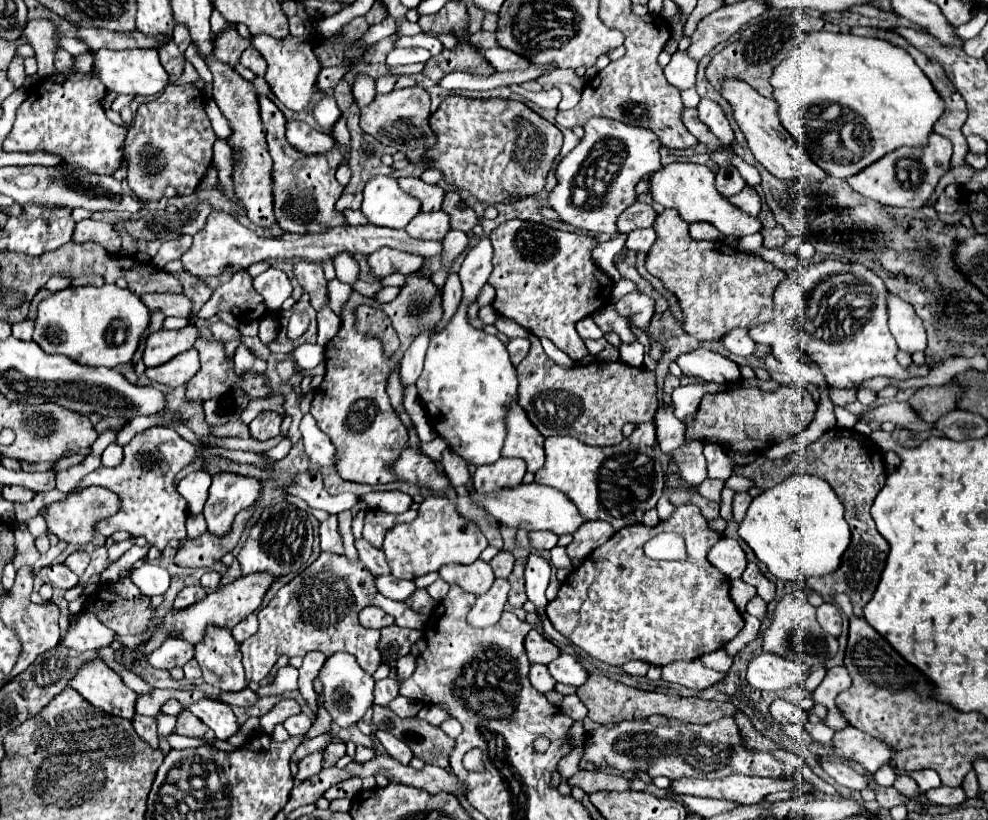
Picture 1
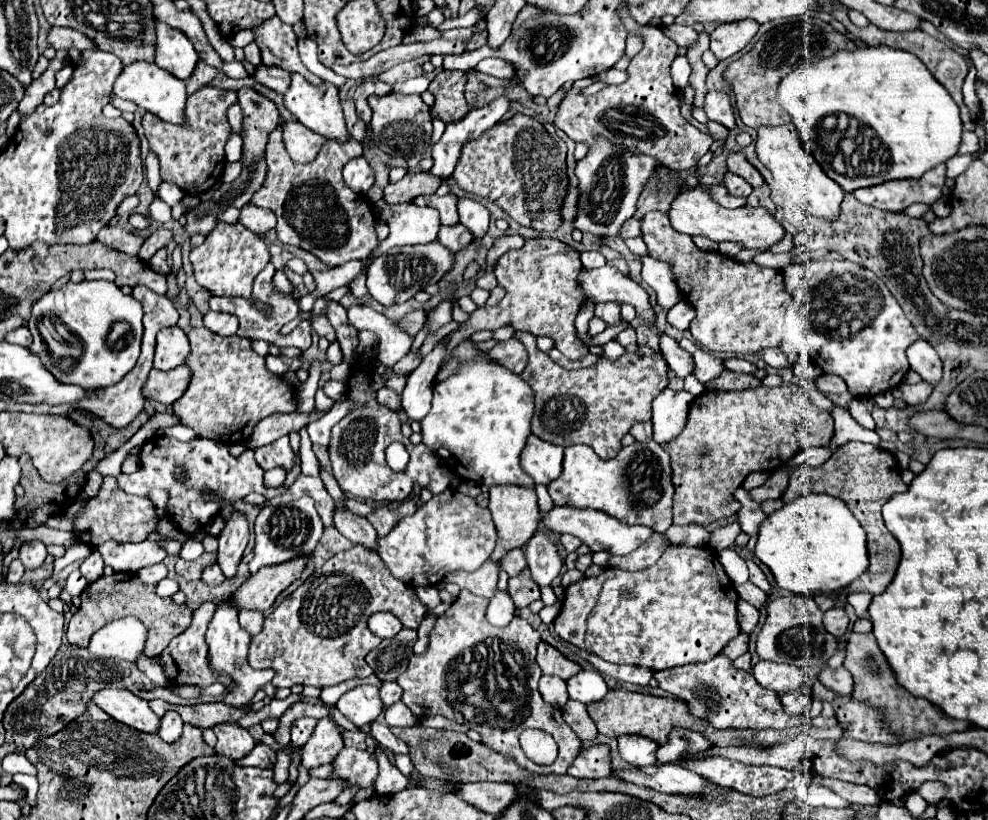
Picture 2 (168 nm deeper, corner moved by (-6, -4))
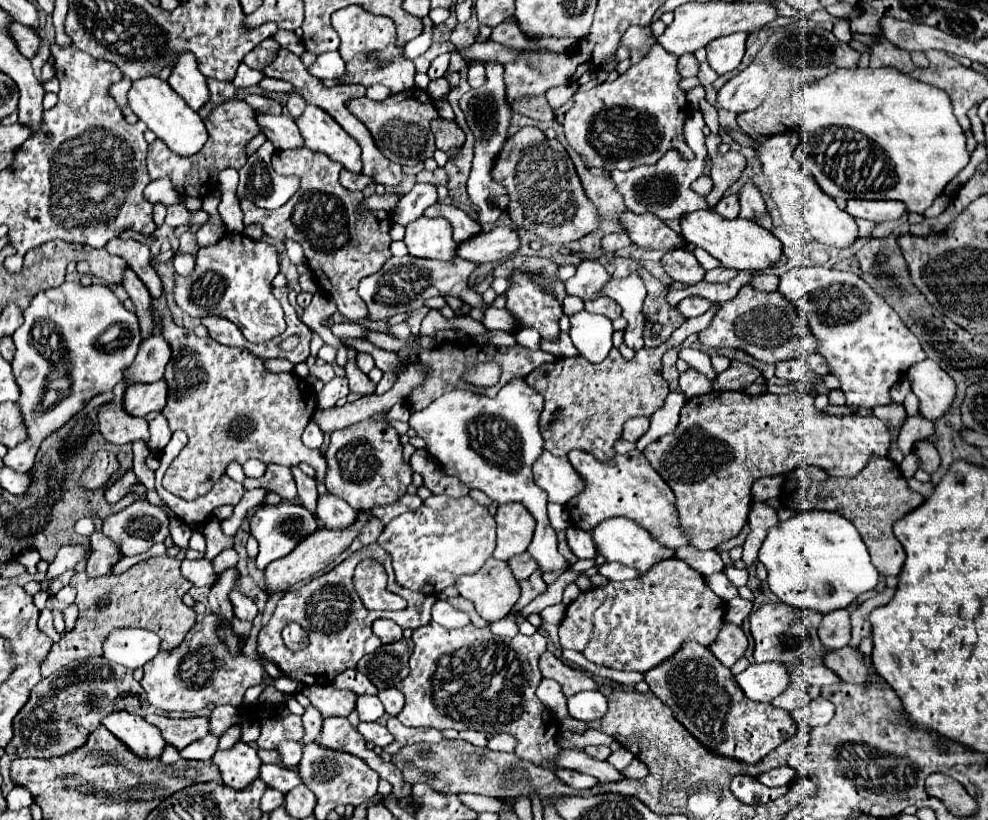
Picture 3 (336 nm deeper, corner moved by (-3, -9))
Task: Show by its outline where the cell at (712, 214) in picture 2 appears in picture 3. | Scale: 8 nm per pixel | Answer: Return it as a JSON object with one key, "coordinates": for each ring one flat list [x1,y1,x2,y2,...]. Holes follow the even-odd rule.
{"coordinates":[[708,209,708,211,688,213,684,215,684,219,680,219,680,223,684,239,708,251,714,259,720,261,720,267,736,271,764,271,768,267,774,267,782,257,782,243,774,237,770,229,764,229,758,223,748,223,740,217,736,217,736,221,734,219,728,221,714,209]]}

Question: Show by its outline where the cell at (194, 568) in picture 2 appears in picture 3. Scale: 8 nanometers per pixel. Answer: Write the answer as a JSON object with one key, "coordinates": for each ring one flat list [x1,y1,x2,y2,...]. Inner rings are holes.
{"coordinates":[[168,555,142,561,120,575,106,575,106,577,92,579,86,573,76,573,70,579,70,585,78,591,74,603,80,609,80,617,76,621,74,631,64,633,62,639,50,647,50,653,40,667,42,679,50,677,54,671,66,667,68,663,72,663,76,659,100,657,102,643,114,629,140,627,140,629,154,631,162,639,162,649,172,649,172,647,178,647,180,641,184,641,186,633,192,629,192,625,196,621,196,613,190,611,190,607,186,607,182,603,182,597,188,593,192,583,188,583,180,575,178,559,168,557],[102,593,112,595,108,609,98,609,98,605,96,605,96,601]]}

